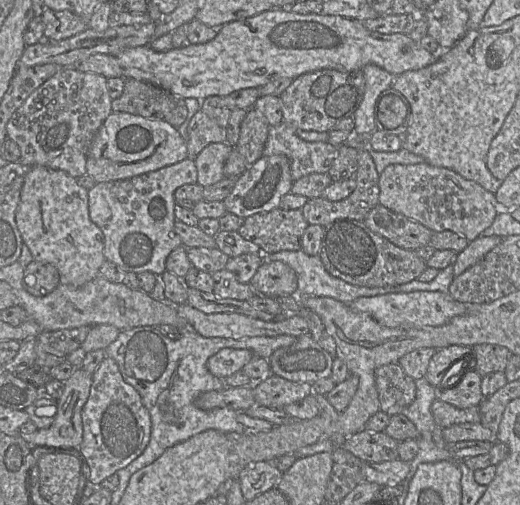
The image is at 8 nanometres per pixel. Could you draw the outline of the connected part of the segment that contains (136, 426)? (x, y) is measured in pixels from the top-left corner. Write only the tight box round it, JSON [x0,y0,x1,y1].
[79,357,151,485]

